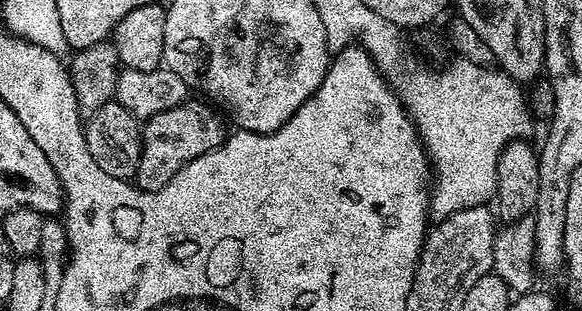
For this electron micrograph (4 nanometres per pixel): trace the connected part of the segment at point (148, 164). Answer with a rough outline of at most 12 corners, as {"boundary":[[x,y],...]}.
{"boundary":[[185,101],[143,124],[134,180],[162,189],[226,138],[207,102]]}

